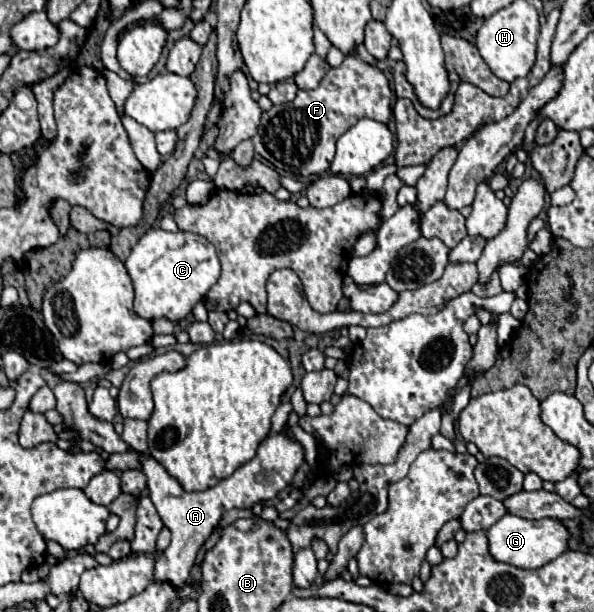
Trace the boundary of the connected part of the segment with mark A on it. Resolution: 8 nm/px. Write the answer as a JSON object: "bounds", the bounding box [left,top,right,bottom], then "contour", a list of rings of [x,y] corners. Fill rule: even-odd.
{"bounds":[142,432,304,586],"contour":[[[286,432],[270,434],[258,448],[258,454],[248,464],[240,466],[230,478],[220,480],[216,486],[204,490],[204,492],[186,492],[182,486],[152,458],[146,456],[142,460],[142,470],[148,478],[148,490],[150,498],[164,522],[164,526],[172,532],[172,542],[164,550],[162,558],[156,560],[156,572],[154,580],[166,580],[174,586],[184,584],[184,580],[190,578],[190,570],[194,566],[196,554],[202,548],[202,544],[210,538],[216,524],[220,524],[222,516],[232,508],[246,508],[250,510],[258,502],[266,502],[276,498],[286,486],[292,484],[294,474],[304,464],[304,446],[290,438]]]}

